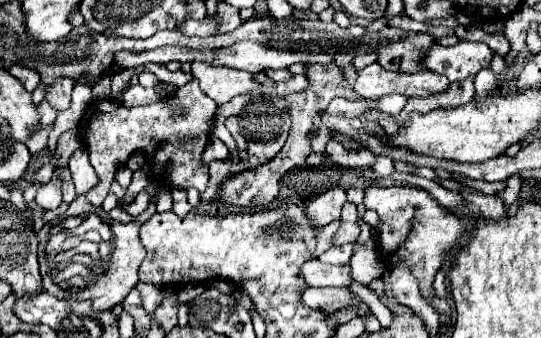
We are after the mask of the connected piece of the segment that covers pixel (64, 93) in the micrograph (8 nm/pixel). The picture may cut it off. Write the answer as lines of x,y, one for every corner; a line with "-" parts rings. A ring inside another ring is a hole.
68,76
58,78
54,84
44,86
44,100
54,108
54,110
68,110
70,108
70,94
74,88
74,80

